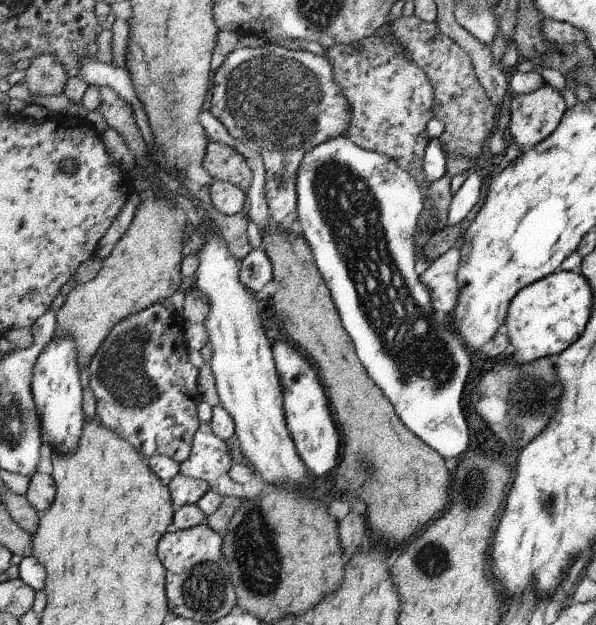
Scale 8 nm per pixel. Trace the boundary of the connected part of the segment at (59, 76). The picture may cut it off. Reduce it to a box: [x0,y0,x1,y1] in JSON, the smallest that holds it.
[24,55,70,97]

